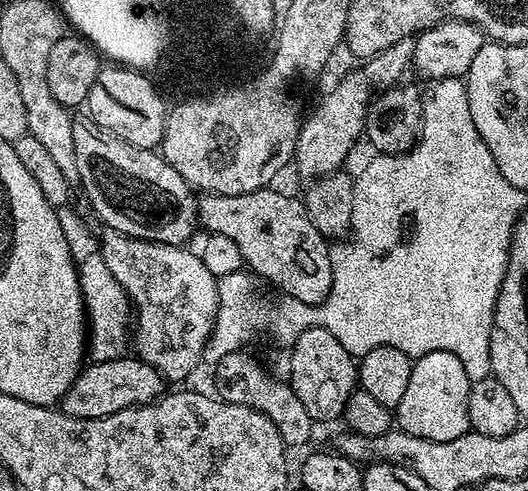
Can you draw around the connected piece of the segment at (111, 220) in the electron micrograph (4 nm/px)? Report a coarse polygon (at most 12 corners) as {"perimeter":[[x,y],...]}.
{"perimeter":[[77,117],[78,182],[109,231],[184,246],[197,195],[155,149]]}

